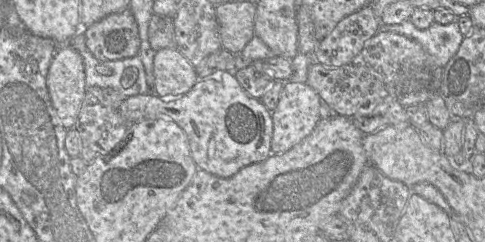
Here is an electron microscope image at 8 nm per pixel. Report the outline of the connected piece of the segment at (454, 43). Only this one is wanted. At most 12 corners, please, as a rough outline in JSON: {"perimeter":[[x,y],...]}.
{"perimeter":[[410,19],[379,30],[415,40],[441,68],[464,38],[456,20],[418,29]]}

